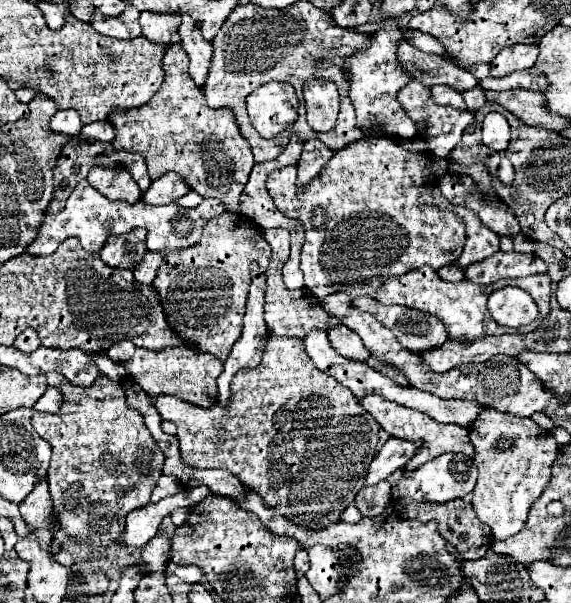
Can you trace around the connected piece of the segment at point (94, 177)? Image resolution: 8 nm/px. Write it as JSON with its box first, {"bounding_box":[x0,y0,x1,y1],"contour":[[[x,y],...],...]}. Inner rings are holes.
{"bounding_box":[87,167,143,203],"contour":[[[91,167],[87,181],[105,197],[135,203],[143,191],[125,167]]]}

